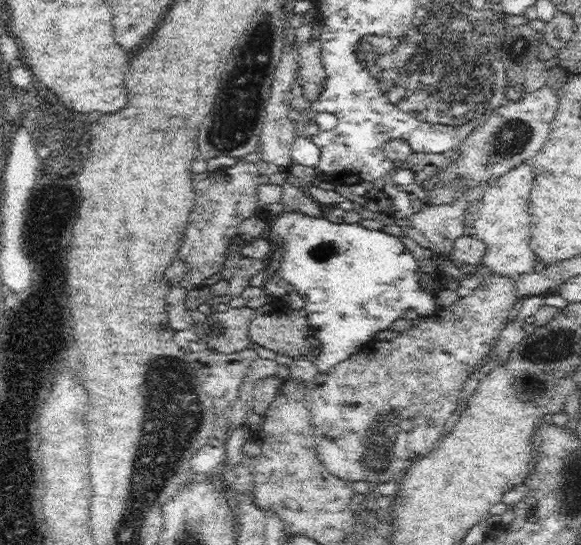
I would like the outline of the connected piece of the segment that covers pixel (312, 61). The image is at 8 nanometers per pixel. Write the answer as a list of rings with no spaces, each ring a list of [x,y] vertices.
[[[315,35],[299,47],[300,71],[298,85],[303,89],[303,94],[310,103],[320,99],[323,89],[327,84],[327,75],[320,61],[321,41]]]

